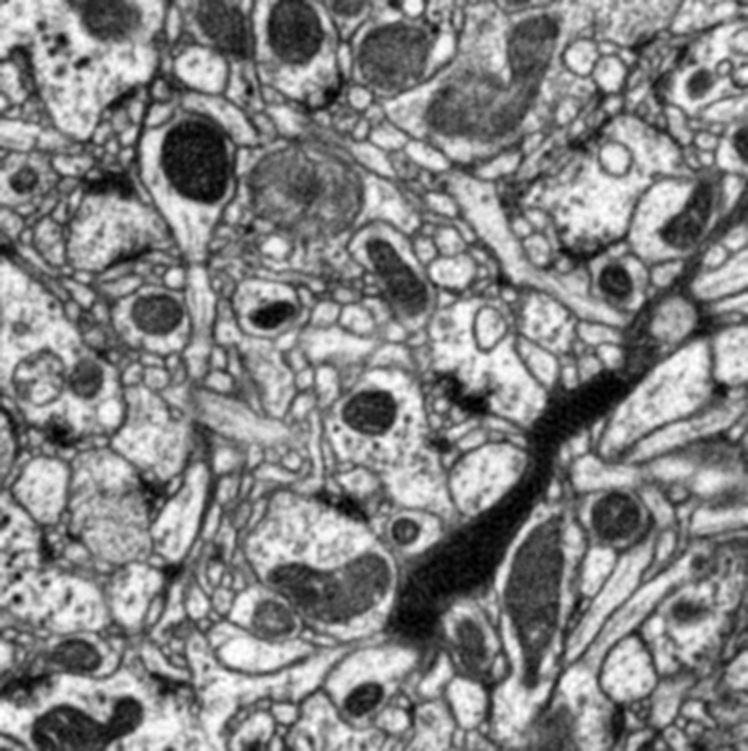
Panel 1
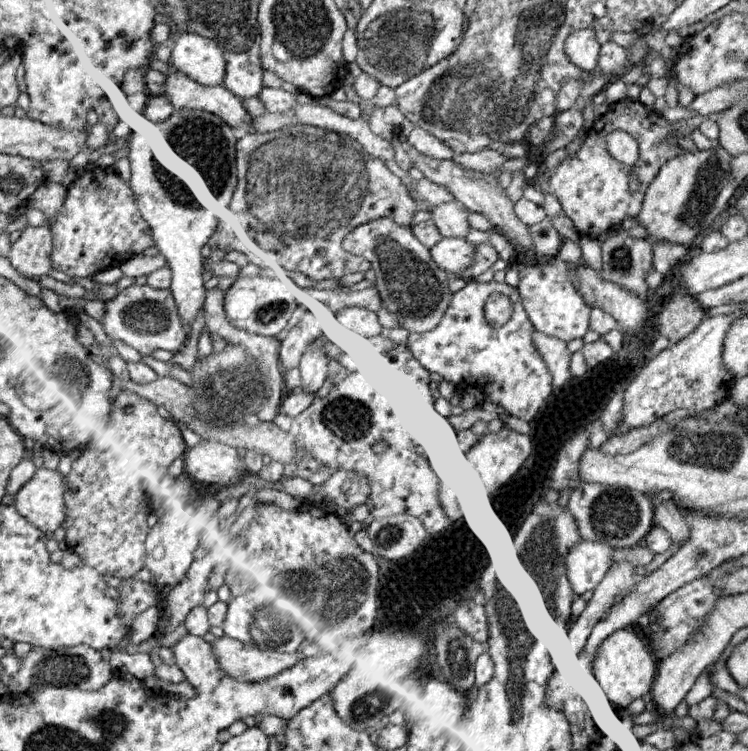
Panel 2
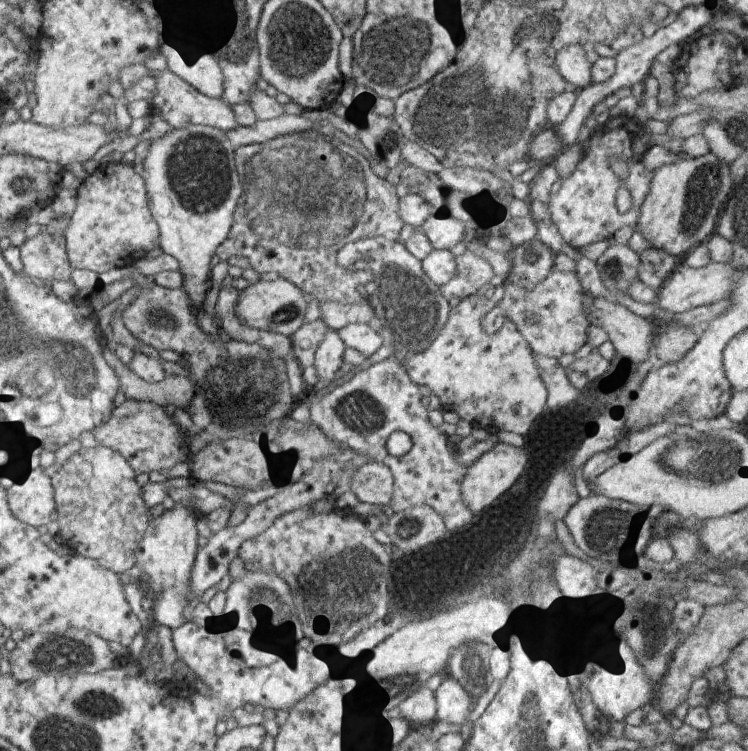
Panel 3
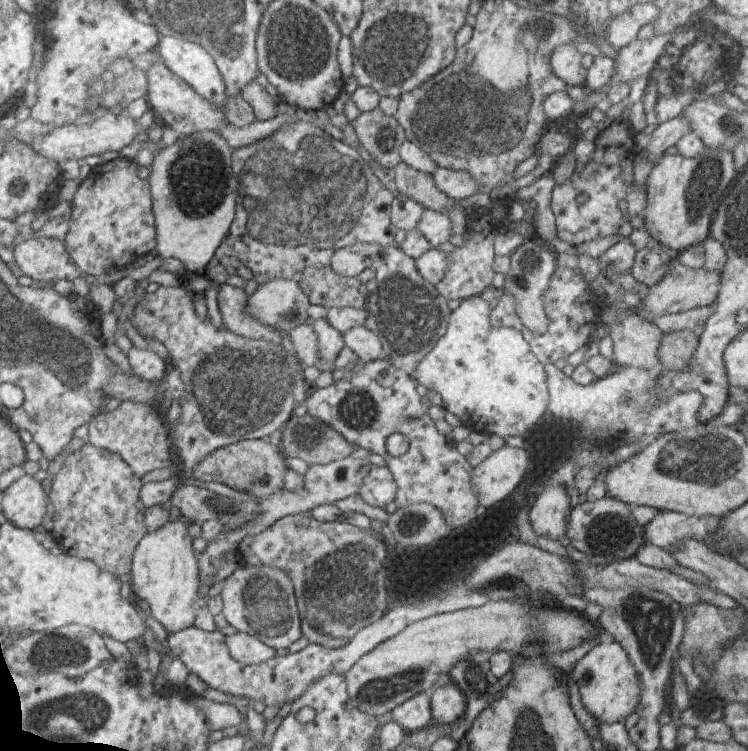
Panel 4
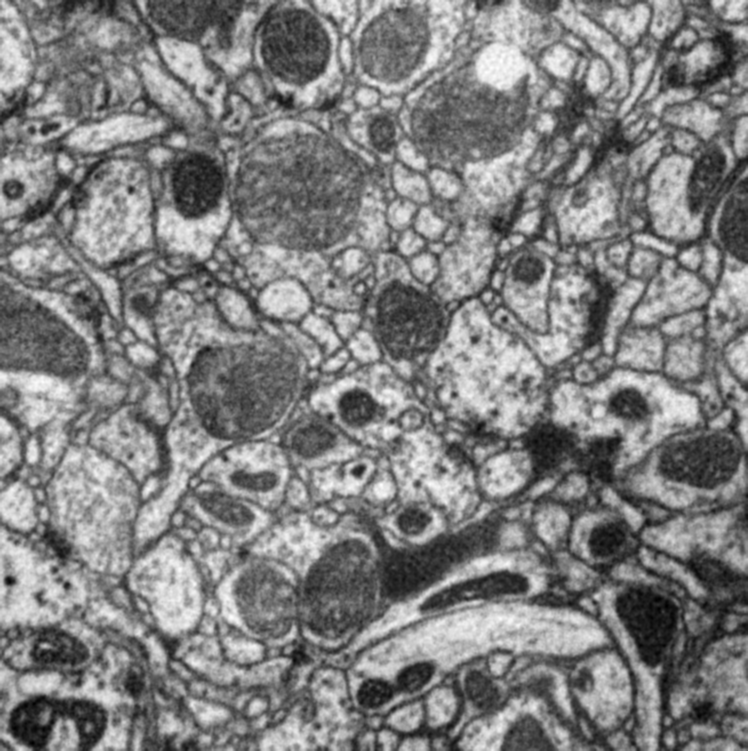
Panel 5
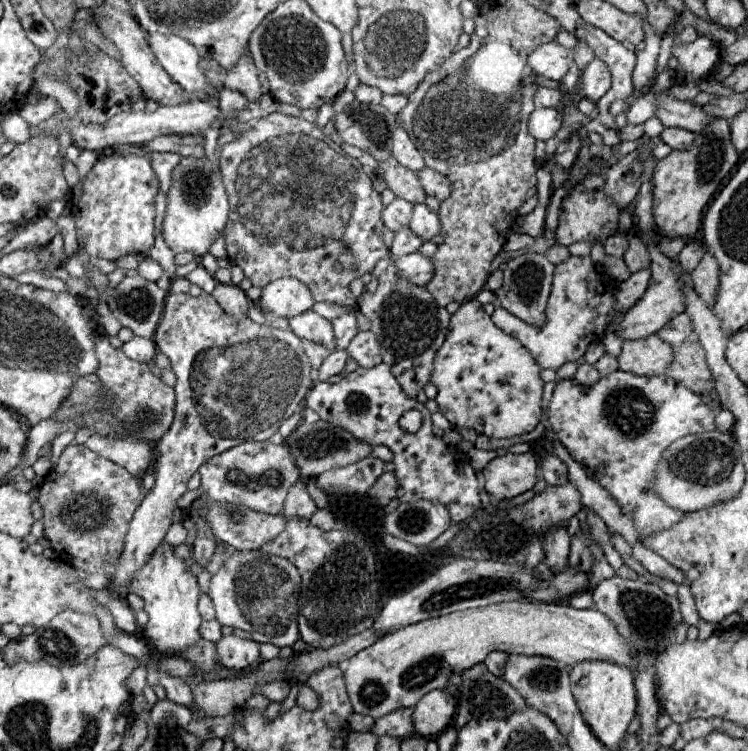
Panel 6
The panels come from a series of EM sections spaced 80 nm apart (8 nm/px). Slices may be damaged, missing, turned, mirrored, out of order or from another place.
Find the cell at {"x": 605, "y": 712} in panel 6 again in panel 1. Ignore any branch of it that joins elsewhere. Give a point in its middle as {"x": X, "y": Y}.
{"x": 629, "y": 675}

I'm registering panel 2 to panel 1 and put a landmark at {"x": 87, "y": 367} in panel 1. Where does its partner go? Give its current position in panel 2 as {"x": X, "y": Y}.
{"x": 76, "y": 367}

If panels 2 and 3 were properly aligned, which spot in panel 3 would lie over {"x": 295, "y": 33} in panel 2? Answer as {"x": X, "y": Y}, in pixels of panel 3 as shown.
{"x": 290, "y": 46}

